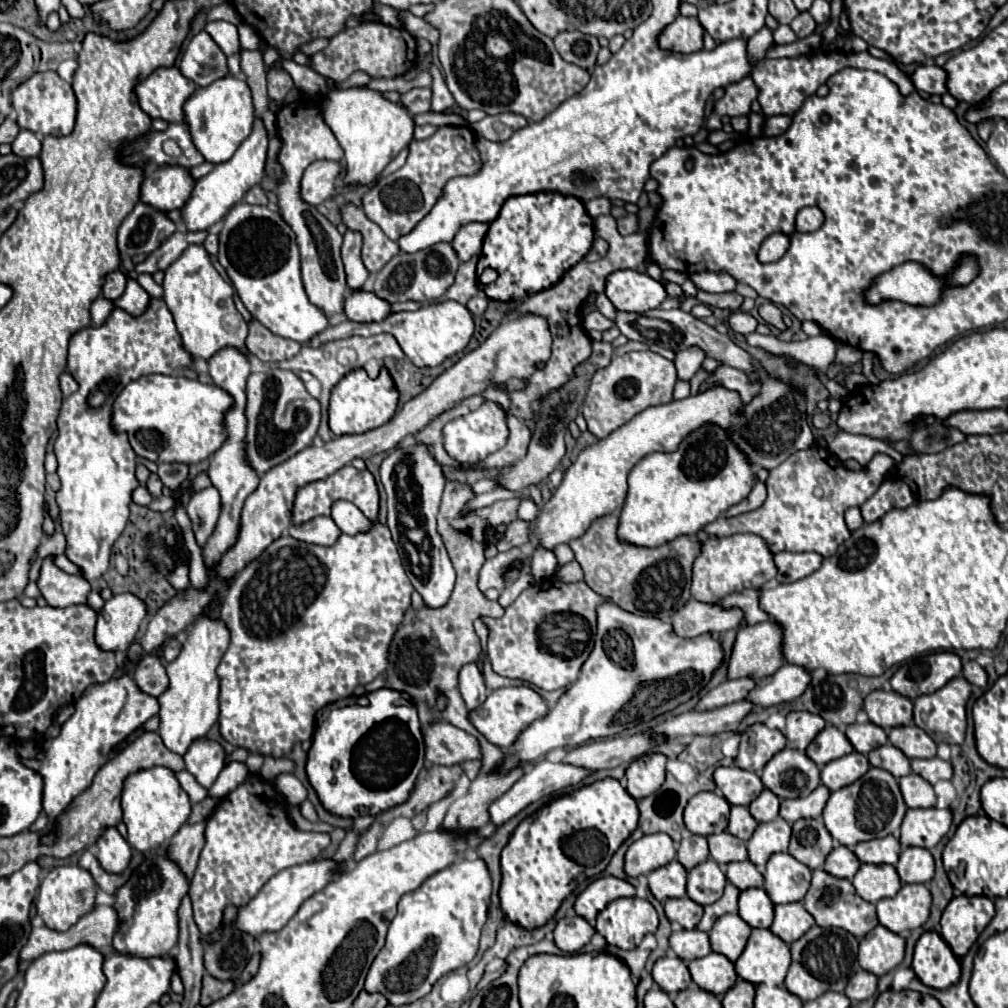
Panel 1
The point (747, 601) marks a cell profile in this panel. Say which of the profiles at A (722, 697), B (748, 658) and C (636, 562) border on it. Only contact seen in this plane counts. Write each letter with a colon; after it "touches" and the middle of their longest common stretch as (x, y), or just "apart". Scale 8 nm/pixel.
A: apart
B: touches (756, 623)
C: apart

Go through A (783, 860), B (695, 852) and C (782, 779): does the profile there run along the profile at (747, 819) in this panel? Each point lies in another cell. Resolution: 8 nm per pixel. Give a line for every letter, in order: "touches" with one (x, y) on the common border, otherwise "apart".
A: apart
B: apart
C: apart

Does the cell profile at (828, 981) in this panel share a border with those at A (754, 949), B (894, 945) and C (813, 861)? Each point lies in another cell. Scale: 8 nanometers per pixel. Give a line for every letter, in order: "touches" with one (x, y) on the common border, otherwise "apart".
A: touches (789, 964)
B: touches (857, 954)
C: apart

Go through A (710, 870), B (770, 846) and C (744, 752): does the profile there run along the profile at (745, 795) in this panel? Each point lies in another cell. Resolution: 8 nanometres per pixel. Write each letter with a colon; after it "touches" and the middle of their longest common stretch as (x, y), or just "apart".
A: apart
B: apart
C: touches (747, 769)

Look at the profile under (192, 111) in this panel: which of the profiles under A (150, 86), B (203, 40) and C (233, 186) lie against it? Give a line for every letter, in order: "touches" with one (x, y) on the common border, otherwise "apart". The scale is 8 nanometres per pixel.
A: touches (185, 102)
B: touches (212, 81)
C: touches (239, 144)

